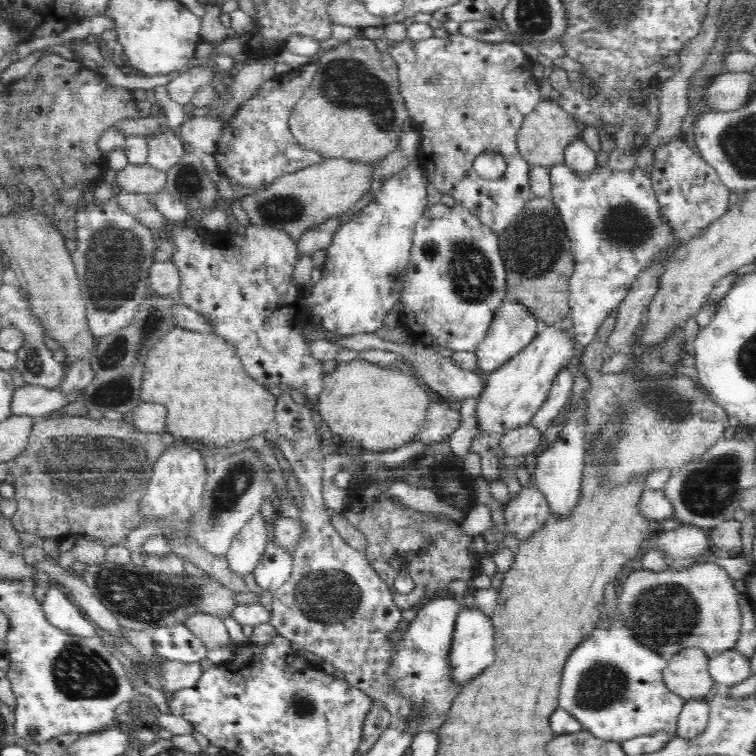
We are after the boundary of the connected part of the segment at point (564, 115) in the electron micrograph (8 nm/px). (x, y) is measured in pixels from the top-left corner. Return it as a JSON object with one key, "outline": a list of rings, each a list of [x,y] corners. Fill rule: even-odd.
{"outline":[[[544,98],[538,107],[525,117],[516,136],[518,151],[531,166],[550,168],[563,163],[563,154],[570,142],[580,138],[576,120],[557,101]]]}

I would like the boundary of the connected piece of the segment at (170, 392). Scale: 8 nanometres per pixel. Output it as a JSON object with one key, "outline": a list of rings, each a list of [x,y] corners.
{"outline":[[[177,326],[158,340],[158,346],[148,354],[148,358],[150,364],[145,364],[140,400],[147,403],[158,402],[168,408],[166,420],[172,420],[172,424],[166,424],[166,432],[184,438],[192,436],[188,439],[202,440],[211,446],[231,447],[252,438],[255,434],[262,434],[273,426],[276,396],[244,371],[244,365],[236,355],[236,347],[224,341],[222,337]]]}

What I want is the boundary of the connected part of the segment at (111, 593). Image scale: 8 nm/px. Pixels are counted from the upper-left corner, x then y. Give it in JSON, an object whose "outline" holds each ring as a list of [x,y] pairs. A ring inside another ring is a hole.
{"outline":[[[130,560],[124,564],[110,561],[88,564],[83,570],[82,577],[98,600],[115,614],[122,626],[134,625],[147,632],[154,626],[184,623],[190,615],[197,612],[224,619],[230,617],[230,612],[236,608],[236,592],[232,592],[211,576],[201,578],[192,574],[156,573],[148,571],[146,565],[138,567]]]}

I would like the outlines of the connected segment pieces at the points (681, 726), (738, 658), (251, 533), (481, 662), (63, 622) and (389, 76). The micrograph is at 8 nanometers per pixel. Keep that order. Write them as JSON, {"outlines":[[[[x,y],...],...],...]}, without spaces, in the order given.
{"outlines":[[[[692,699],[685,701],[678,720],[677,736],[684,740],[694,740],[701,736],[708,727],[710,707],[708,699]]],[[[735,648],[726,650],[709,658],[709,673],[715,682],[730,687],[752,675],[751,659]]],[[[256,514],[242,531],[236,534],[226,556],[223,557],[228,562],[230,570],[239,574],[243,580],[261,561],[268,542],[267,526],[270,524],[265,522],[262,514]]],[[[475,605],[471,608],[464,607],[457,616],[453,632],[452,646],[449,652],[449,664],[451,667],[451,678],[457,686],[470,682],[478,674],[482,674],[492,662],[494,662],[494,636],[495,632],[491,623],[491,617],[480,612]]],[[[58,584],[52,585],[41,605],[46,620],[52,626],[73,636],[96,636],[96,624],[69,601],[67,592]]],[[[354,38],[338,48],[334,48],[332,43],[325,45],[324,52],[316,62],[317,73],[313,81],[290,114],[289,127],[296,142],[320,153],[323,159],[342,157],[364,164],[372,163],[396,152],[400,135],[409,127],[410,114],[399,89],[397,62],[394,62],[390,54],[378,52],[374,44],[366,38]]]]}

